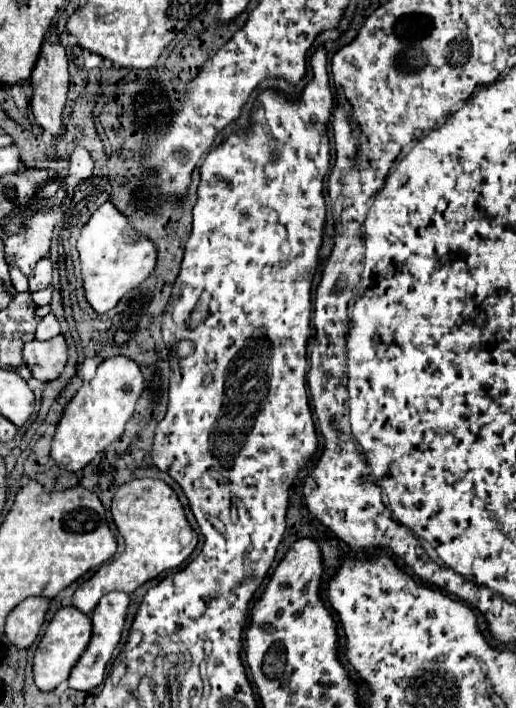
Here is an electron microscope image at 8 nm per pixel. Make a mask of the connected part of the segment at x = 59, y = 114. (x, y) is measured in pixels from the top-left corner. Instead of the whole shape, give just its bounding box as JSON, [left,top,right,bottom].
[32,37,70,139]

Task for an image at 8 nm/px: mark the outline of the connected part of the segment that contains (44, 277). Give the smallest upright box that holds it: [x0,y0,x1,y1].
[28,257,52,291]

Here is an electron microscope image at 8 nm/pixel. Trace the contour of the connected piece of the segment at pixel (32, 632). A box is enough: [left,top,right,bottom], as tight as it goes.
[6,597,52,647]

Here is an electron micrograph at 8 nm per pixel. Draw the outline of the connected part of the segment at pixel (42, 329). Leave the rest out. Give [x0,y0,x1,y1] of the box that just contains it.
[36,313,60,341]

